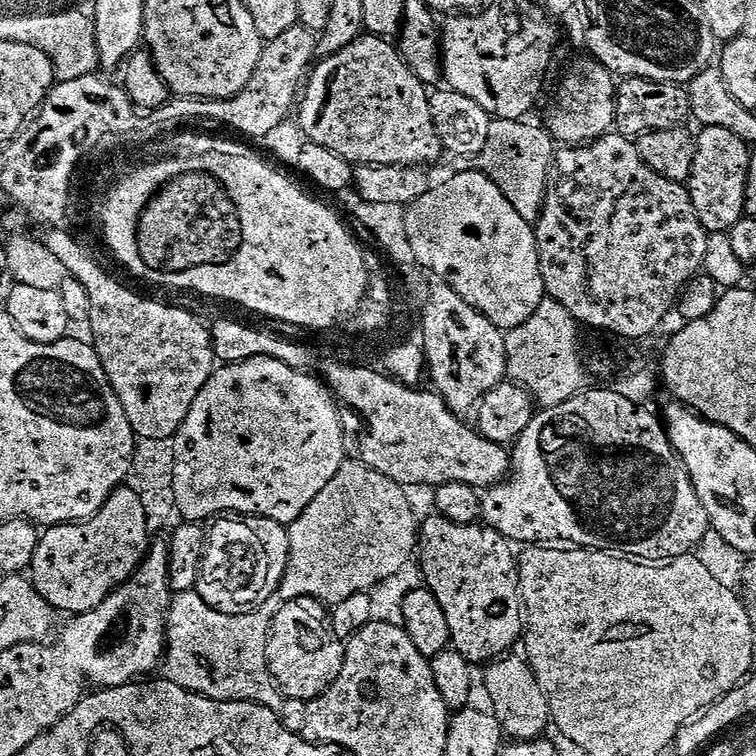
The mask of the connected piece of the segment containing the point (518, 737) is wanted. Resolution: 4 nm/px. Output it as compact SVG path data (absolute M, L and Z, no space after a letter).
M511 656L497 659L487 665L488 673L484 676L484 684L488 687L489 698L496 700L497 706L500 707L498 719L504 732L516 742L539 741L547 733L548 723L553 719L549 698L536 680L528 660Z

